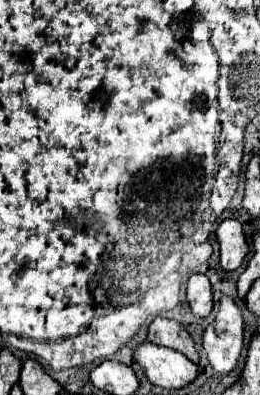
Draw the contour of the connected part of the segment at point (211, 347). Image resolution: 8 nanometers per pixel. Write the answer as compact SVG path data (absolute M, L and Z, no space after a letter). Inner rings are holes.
M229 296L219 300L219 312L203 332L203 350L211 368L227 374L235 368L243 348L243 316L239 304Z

